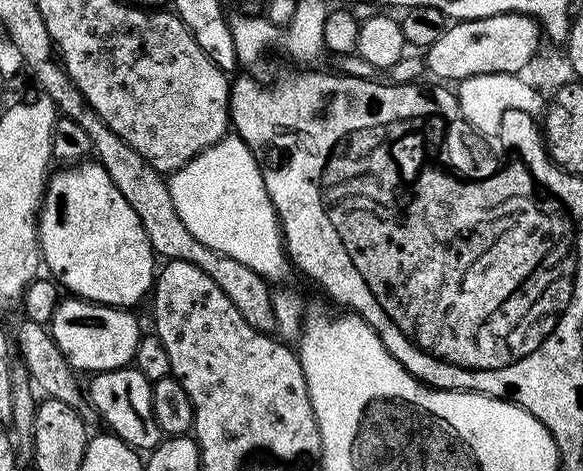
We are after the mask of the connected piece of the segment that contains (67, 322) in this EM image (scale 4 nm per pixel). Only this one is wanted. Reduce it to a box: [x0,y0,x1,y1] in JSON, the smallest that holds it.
[47,299,143,374]

